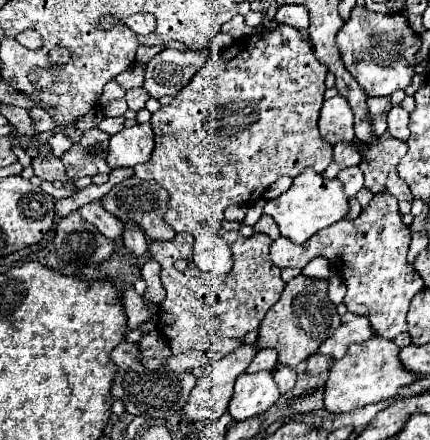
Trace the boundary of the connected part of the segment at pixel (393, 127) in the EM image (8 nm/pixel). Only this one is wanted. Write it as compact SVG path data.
M394 105L388 113L388 131L392 137L406 141L408 139L408 111L402 105Z

